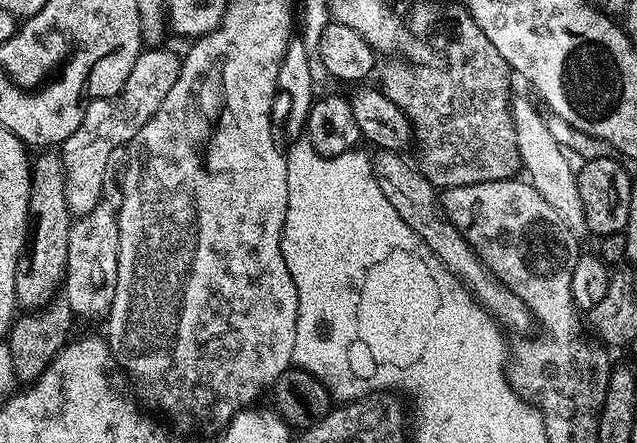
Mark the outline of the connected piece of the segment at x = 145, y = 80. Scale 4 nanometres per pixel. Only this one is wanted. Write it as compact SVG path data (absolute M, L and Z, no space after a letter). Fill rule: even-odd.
M151 46L139 53L137 62L133 62L133 70L129 70L129 78L125 78L125 86L108 100L93 100L85 110L85 118L81 118L81 126L65 138L61 145L61 159L64 169L71 168L75 173L65 175L65 202L76 217L91 212L101 202L102 176L108 171L111 155L115 148L122 149L157 114L157 106L165 102L165 94L173 87L179 77L181 63L180 53L170 52L164 46Z

